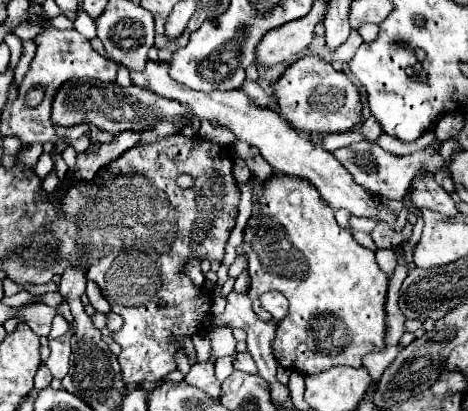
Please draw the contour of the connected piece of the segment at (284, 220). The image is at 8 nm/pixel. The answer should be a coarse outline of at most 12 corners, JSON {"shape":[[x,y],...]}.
{"shape":[[303,178],[243,232],[249,298],[277,290],[277,362],[359,368],[389,280]]}

